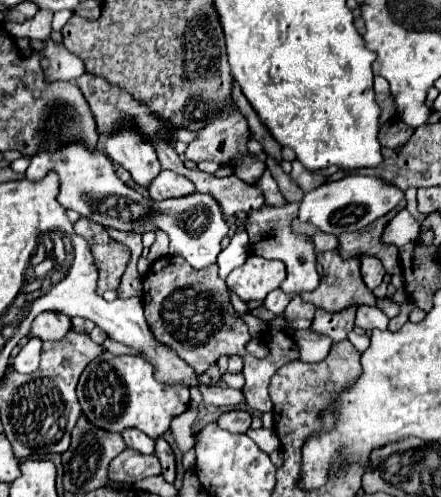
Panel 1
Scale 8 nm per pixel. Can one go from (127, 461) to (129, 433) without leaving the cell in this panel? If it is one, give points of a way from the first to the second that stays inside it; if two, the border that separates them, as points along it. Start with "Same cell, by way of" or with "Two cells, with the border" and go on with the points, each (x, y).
Two cells, with the border (127, 447), (133, 448), (134, 450), (137, 450), (138, 452), (141, 452), (145, 455), (150, 455), (154, 453)

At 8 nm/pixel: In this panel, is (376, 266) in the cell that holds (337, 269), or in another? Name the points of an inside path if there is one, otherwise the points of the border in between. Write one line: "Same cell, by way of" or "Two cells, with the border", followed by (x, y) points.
Two cells, with the border (359, 257), (362, 280), (364, 281), (364, 284), (366, 284), (366, 286), (371, 291), (373, 291)

